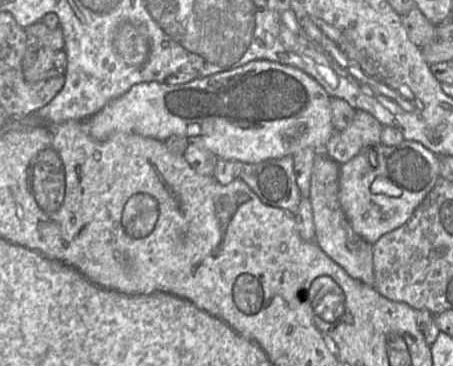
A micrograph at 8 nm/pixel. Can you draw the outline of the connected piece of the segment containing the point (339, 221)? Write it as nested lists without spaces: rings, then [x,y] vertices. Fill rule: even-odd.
[[[322,150],[316,151],[311,173],[309,200],[315,226],[315,242],[352,278],[374,286],[373,245],[355,233],[339,202],[340,165]]]

